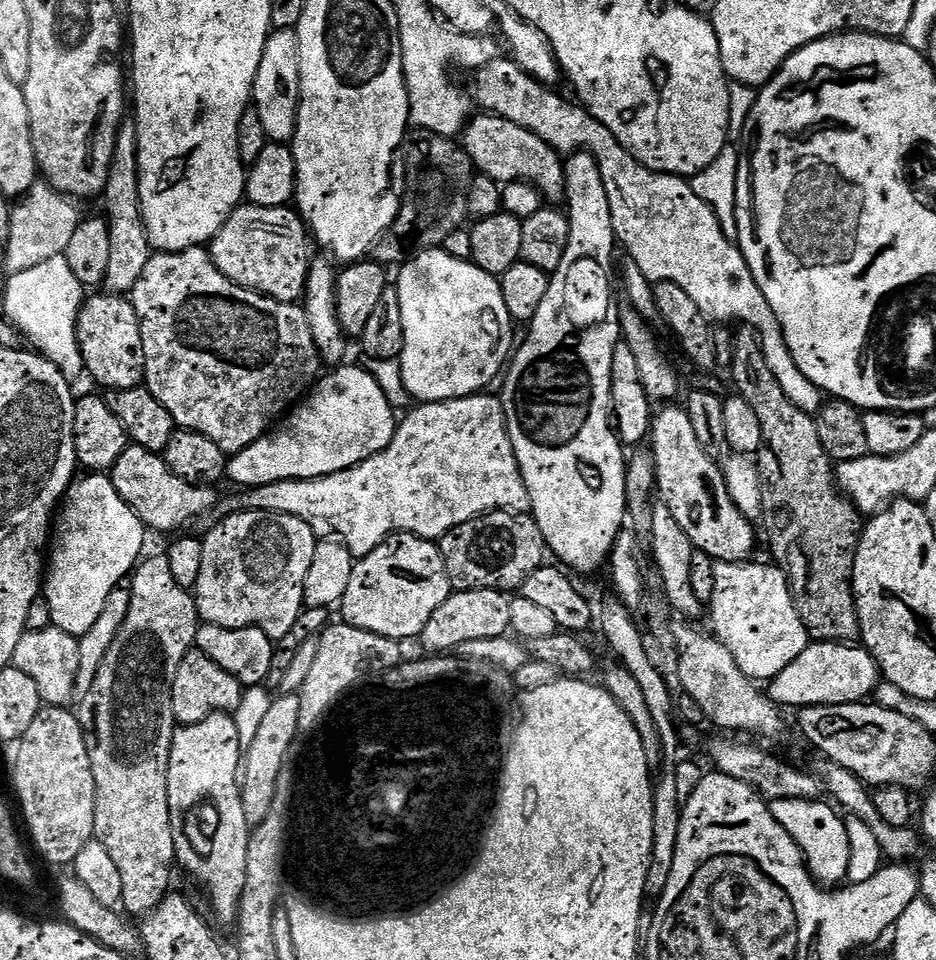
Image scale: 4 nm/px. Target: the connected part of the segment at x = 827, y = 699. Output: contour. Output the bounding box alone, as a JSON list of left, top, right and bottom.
[766,641,881,710]

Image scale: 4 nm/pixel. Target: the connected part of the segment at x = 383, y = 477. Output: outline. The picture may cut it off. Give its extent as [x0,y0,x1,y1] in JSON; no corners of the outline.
[219,394,528,558]

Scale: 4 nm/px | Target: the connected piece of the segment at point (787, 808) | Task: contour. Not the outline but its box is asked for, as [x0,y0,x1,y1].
[770,798,850,886]

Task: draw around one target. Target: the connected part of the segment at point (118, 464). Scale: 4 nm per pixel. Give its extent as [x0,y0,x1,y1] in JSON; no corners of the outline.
[110,443,218,532]

